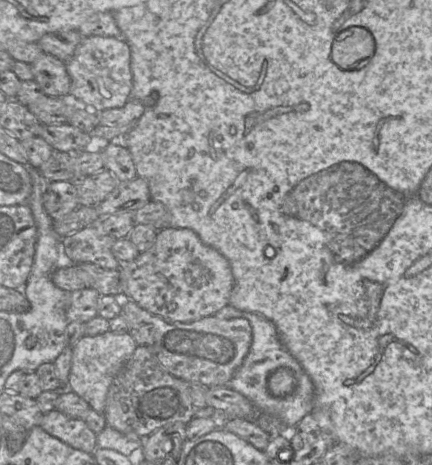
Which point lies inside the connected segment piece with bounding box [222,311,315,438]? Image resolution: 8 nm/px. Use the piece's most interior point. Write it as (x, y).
(267, 353)

